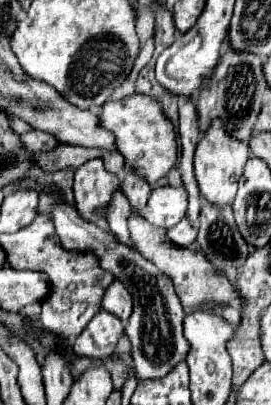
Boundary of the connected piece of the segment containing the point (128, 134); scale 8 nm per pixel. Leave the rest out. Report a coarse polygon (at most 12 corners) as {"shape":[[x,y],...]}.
{"shape":[[145,94],[105,102],[101,124],[149,184],[177,164],[177,134]]}

